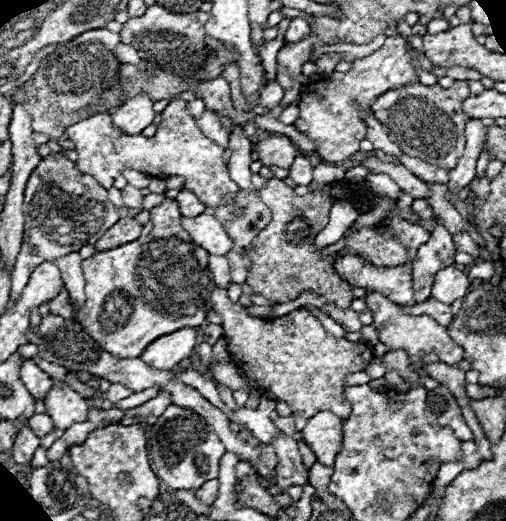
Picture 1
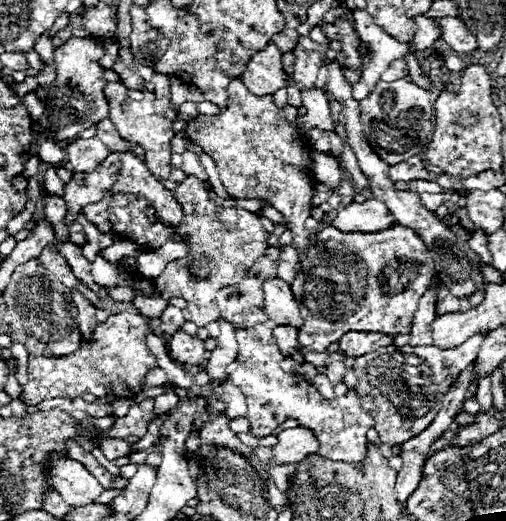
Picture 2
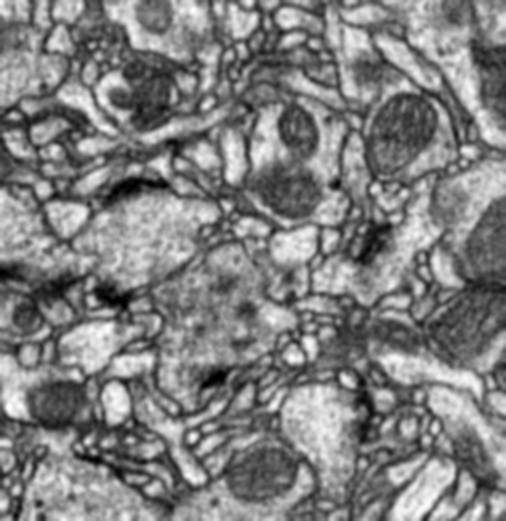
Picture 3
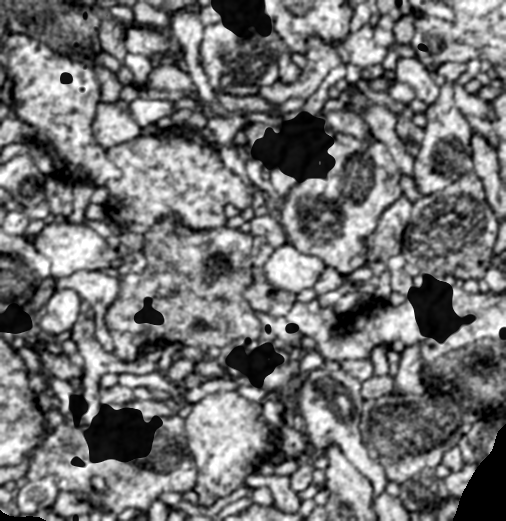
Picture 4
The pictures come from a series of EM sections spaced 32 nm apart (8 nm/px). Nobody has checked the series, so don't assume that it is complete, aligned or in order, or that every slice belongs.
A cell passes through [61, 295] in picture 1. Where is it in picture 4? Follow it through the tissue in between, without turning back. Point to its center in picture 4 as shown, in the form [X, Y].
[411, 135]

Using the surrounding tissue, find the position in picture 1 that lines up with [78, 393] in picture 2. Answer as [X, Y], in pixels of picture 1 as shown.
[353, 65]

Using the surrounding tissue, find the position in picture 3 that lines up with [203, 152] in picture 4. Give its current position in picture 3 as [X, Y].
[154, 193]

